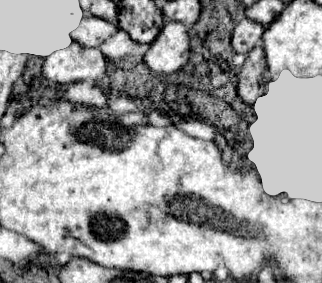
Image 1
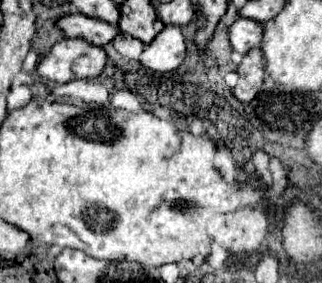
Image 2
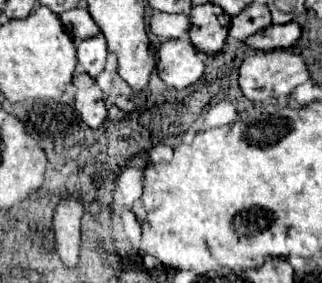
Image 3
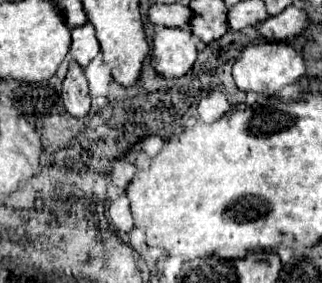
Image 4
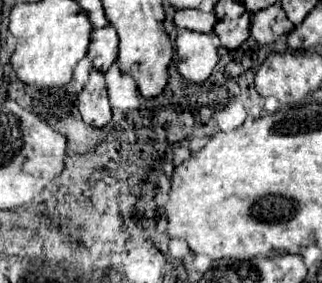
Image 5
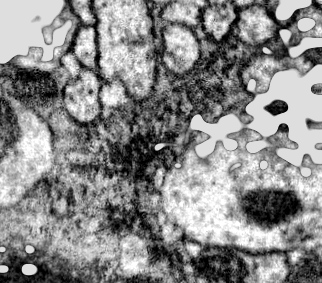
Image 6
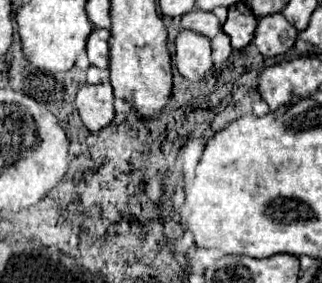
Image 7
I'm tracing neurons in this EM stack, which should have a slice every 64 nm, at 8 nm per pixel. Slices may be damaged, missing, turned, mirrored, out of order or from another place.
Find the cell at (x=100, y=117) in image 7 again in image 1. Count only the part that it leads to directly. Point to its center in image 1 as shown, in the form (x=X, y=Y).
(x=250, y=80)

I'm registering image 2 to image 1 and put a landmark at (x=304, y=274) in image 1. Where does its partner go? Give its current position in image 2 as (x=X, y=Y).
(x=305, y=276)

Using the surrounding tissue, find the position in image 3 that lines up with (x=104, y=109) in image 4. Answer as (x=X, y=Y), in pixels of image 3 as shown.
(x=123, y=122)

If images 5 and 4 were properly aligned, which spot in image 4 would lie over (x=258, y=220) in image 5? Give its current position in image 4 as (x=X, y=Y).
(x=241, y=219)

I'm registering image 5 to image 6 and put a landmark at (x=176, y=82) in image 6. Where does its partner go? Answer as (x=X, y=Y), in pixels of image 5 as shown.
(x=196, y=87)

